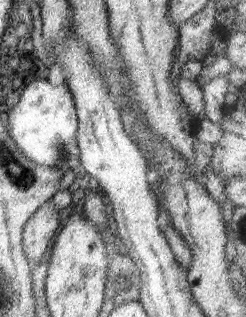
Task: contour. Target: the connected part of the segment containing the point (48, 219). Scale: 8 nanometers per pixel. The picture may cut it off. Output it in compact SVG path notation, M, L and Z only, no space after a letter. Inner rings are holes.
M51 201L43 203L25 223L22 234L23 250L31 264L38 263L53 244L61 226L59 208Z

